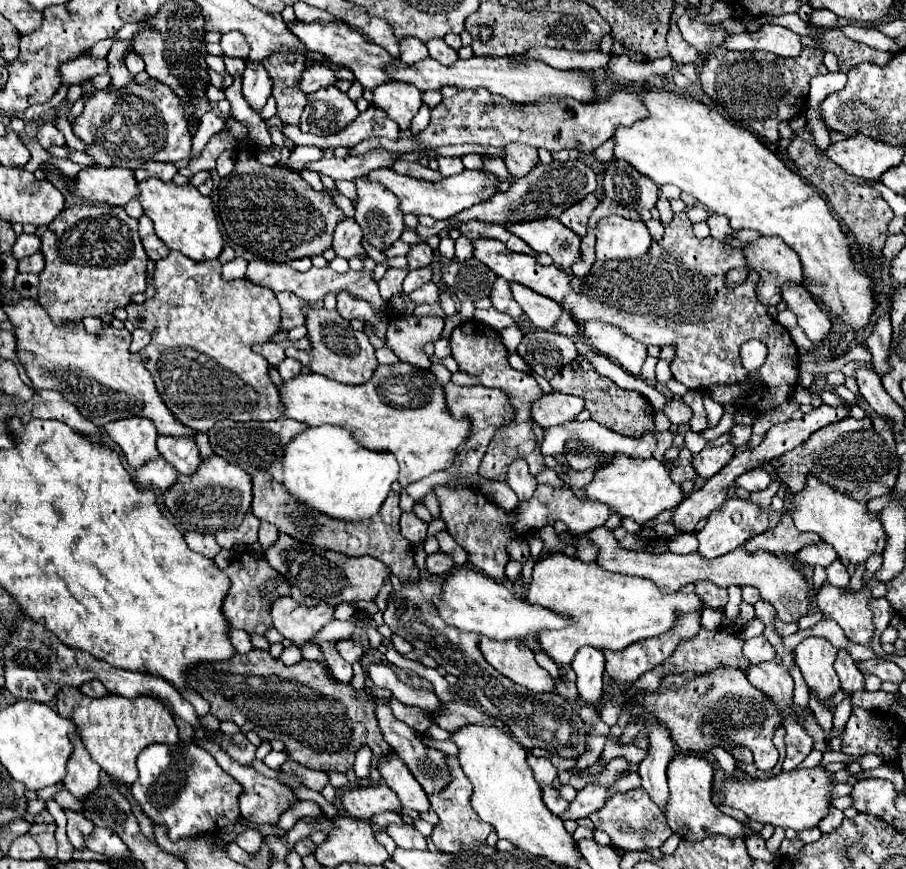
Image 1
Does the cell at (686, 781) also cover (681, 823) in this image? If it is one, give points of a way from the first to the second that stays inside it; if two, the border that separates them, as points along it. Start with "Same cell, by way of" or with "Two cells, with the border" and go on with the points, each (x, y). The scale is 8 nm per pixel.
Same cell, by way of (685, 802)

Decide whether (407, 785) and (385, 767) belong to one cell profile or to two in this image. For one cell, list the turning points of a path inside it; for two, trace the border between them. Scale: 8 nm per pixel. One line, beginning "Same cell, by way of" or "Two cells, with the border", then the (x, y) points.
Same cell, by way of (397, 776)

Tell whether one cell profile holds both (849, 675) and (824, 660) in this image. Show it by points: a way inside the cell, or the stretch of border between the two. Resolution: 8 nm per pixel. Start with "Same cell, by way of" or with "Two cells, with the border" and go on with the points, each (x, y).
Two cells, with the border (839, 650), (834, 663), (834, 667), (840, 680), (841, 689)

